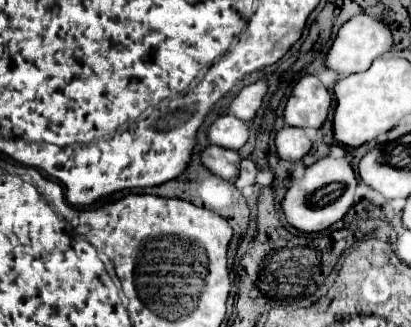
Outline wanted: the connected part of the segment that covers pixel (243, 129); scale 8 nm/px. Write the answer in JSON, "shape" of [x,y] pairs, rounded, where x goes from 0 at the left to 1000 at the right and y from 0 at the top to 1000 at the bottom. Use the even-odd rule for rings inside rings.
{"shape":[[[540,352],[511,382],[501,419],[516,443],[584,456],[603,425],[603,382],[599,370],[574,364],[569,352]]]}

